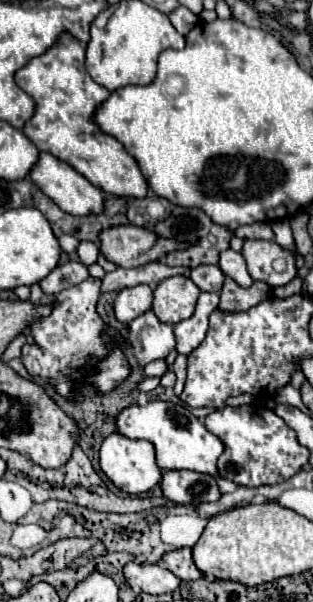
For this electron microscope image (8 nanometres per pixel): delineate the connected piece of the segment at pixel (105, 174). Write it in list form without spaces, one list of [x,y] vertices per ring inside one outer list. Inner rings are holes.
[[[62,34],[50,52],[30,60],[16,72],[16,84],[36,102],[36,112],[26,122],[24,134],[36,144],[38,150],[70,164],[106,194],[146,198],[148,182],[136,158],[130,156],[114,136],[102,132],[94,122],[98,106],[108,100],[110,92],[90,78],[84,68],[84,60],[86,48],[70,34]]]

